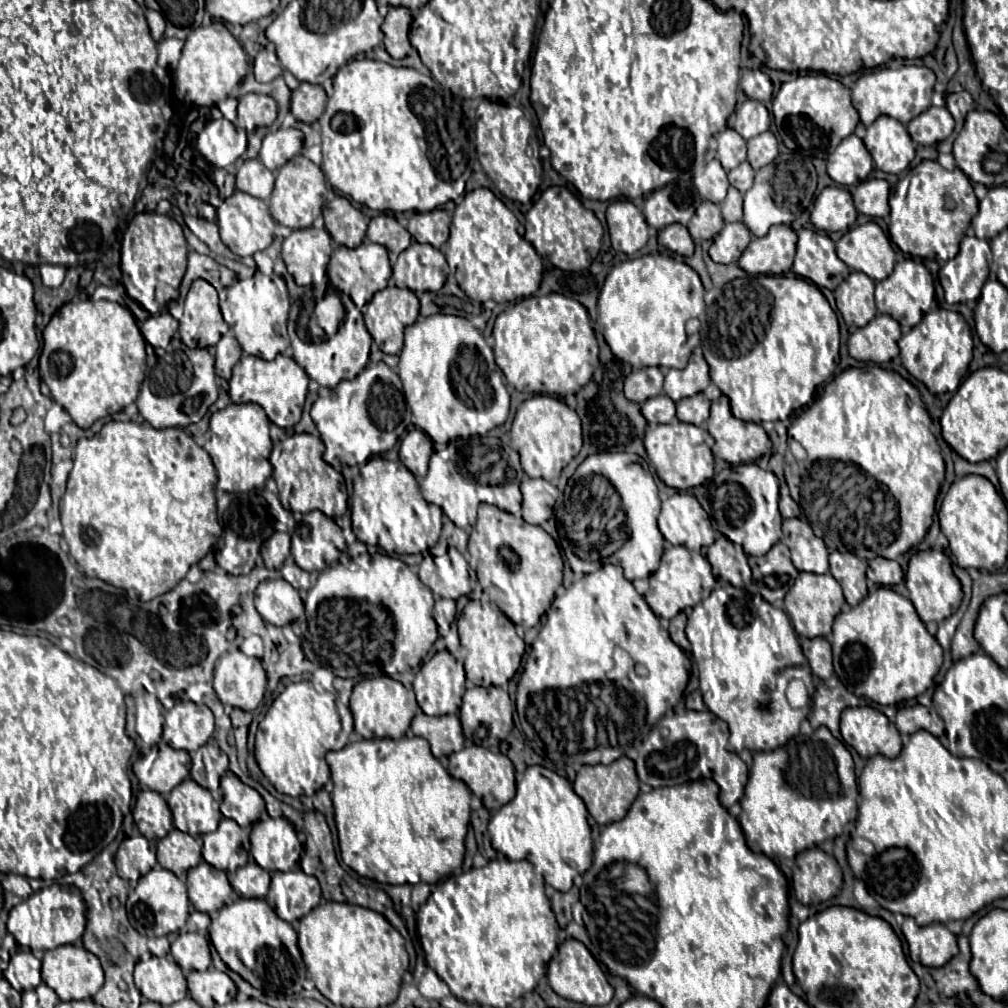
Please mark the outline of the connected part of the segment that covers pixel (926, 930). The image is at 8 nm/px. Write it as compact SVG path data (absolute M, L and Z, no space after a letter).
M905 917L901 931L909 945L909 957L925 967L943 967L957 953L957 937L941 923L919 927L911 917Z

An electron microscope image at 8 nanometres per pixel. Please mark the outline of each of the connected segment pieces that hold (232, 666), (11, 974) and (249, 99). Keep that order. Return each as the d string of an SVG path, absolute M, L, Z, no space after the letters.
M231 649L219 657L213 687L223 705L253 711L263 701L265 685L265 669L259 659L247 657L239 649Z
M17 953L11 956L9 965L7 969L3 972L3 976L10 983L10 985L17 991L22 992L22 991L30 990L30 989L23 989L23 987L21 987L21 981L19 981L19 977L17 977L17 969L15 969L15 965L11 963L11 959L13 959L15 955L17 955Z
M249 93L239 99L237 123L247 132L254 131L257 127L269 127L275 119L277 119L277 103L273 97Z

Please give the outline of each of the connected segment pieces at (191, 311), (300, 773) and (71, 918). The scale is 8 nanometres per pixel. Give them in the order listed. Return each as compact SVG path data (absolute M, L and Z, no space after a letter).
M197 279L185 299L185 313L179 321L179 335L187 347L211 347L229 331L219 311L215 287Z
M299 681L285 687L259 723L255 759L263 775L279 793L291 797L313 795L329 781L329 765L325 761L327 751L343 749L347 743L349 735L343 731L335 695L327 691L319 693L311 681Z
M59 885L43 887L35 891L31 897L21 901L9 911L7 931L15 937L15 941L31 951L49 951L59 945L73 945L83 937L85 931L85 899L75 885Z

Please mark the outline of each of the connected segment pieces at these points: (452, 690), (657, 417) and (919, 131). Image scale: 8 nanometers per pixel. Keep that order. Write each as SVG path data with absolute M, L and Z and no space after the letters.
M449 651L435 653L419 669L413 689L423 713L459 713L461 697L465 693L465 673L461 671L461 663Z
M661 393L645 401L641 405L641 413L651 427L655 427L655 423L671 423L675 421L675 403L665 393Z
M929 107L907 123L907 131L915 143L935 145L951 135L953 125L955 123L947 107Z

